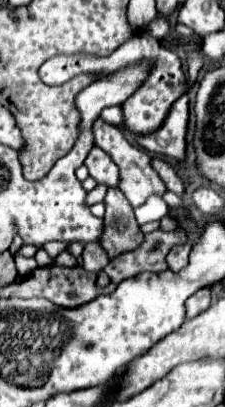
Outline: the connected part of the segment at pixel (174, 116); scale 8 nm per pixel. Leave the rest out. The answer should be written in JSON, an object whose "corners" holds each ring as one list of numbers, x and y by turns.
{"corners":[[185,93,173,103,171,113,167,115,159,131,145,137,135,137,135,141,149,153,171,157,175,161,185,161,187,125,189,125,189,95]]}

